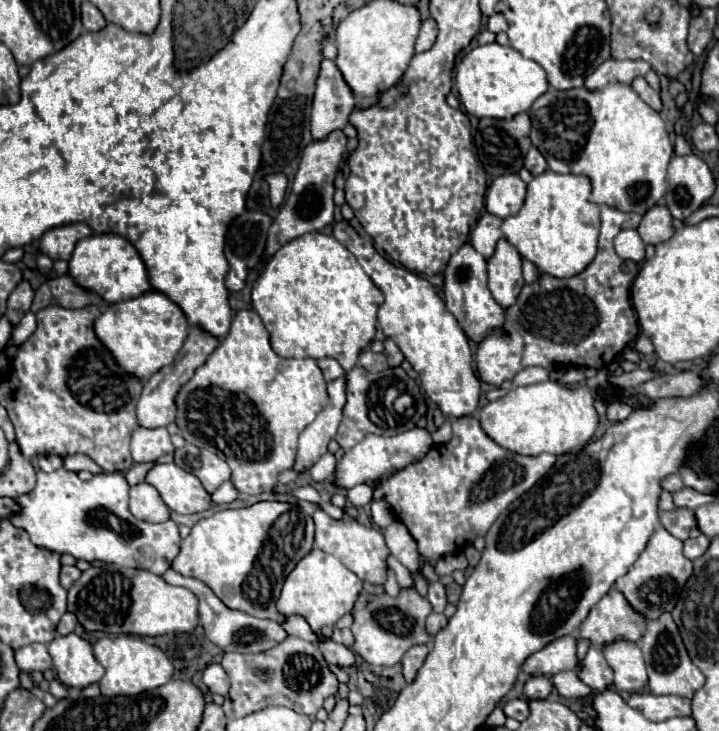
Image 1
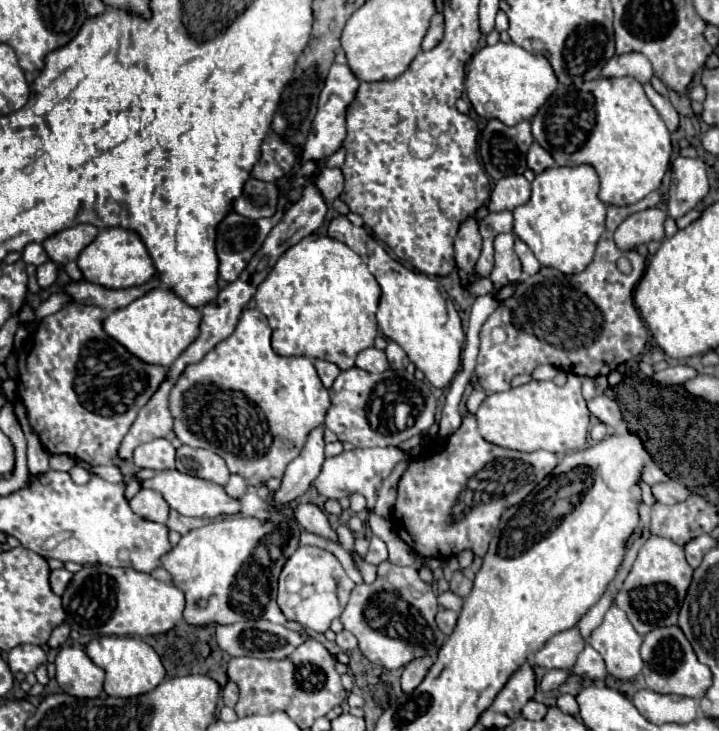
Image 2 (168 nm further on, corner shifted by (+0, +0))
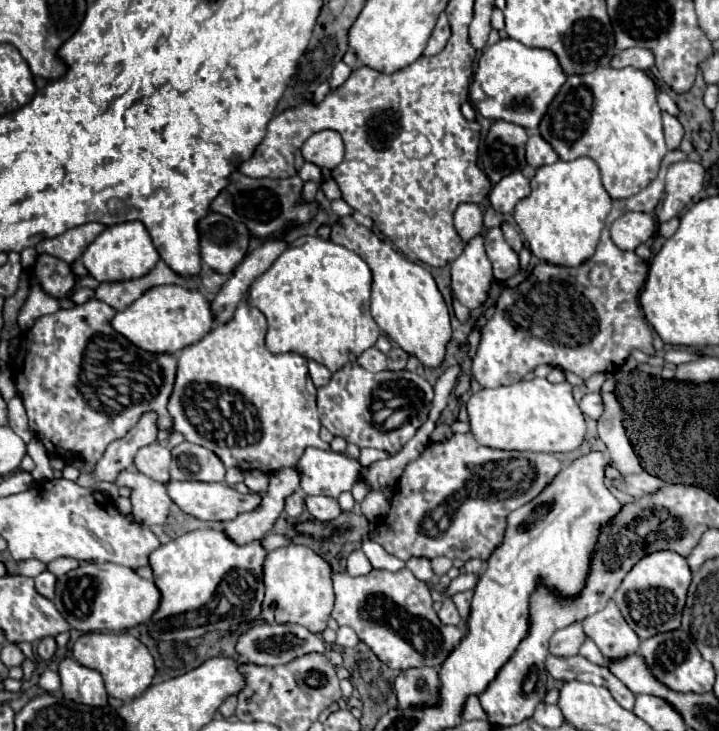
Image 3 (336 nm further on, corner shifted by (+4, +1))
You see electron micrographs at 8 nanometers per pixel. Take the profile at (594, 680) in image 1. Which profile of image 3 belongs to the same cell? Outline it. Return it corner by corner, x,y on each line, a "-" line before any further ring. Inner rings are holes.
586,639
586,641
584,641
584,645
580,647
580,655
582,655
582,657
586,657
588,661
596,663
596,665
602,665
602,663
604,663
604,657
602,657
600,649
598,649
598,647
594,645
594,641
590,641
590,639

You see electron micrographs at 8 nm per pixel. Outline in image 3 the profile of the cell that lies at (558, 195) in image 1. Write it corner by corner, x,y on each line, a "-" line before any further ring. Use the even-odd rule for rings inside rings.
590,157
544,165
532,177
532,193
514,209
514,223
534,257
560,267
578,267
598,245
612,199
600,181
600,169

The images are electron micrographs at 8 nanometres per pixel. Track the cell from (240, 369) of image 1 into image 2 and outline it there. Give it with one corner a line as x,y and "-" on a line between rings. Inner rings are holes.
246,308
234,334
216,344
200,362
188,364
172,388
170,408
178,440
182,444
220,454
230,472
244,476
250,486
260,486
268,478
282,478
286,466
304,448
308,434
324,424
324,416
330,406
328,390
322,386
312,360
304,356
278,356
272,350
271,336
272,329
266,316
256,308

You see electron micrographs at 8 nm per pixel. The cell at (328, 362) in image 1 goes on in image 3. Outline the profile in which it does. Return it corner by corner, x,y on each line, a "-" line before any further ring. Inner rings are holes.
310,361
310,377
312,377
312,381
314,381
316,387
324,387
330,381
332,373
324,365
320,365
316,361

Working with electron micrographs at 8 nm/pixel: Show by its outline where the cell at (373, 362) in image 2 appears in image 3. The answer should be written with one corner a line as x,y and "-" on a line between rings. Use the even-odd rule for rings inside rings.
370,347
366,349
358,359
356,363
360,367
364,367
366,371
372,371
372,373
378,373
378,371
384,371
386,369
386,355
380,353
376,347

